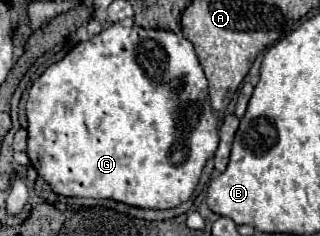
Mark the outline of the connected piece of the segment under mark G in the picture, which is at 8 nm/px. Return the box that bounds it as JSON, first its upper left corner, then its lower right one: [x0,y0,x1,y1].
[27,24,219,210]

